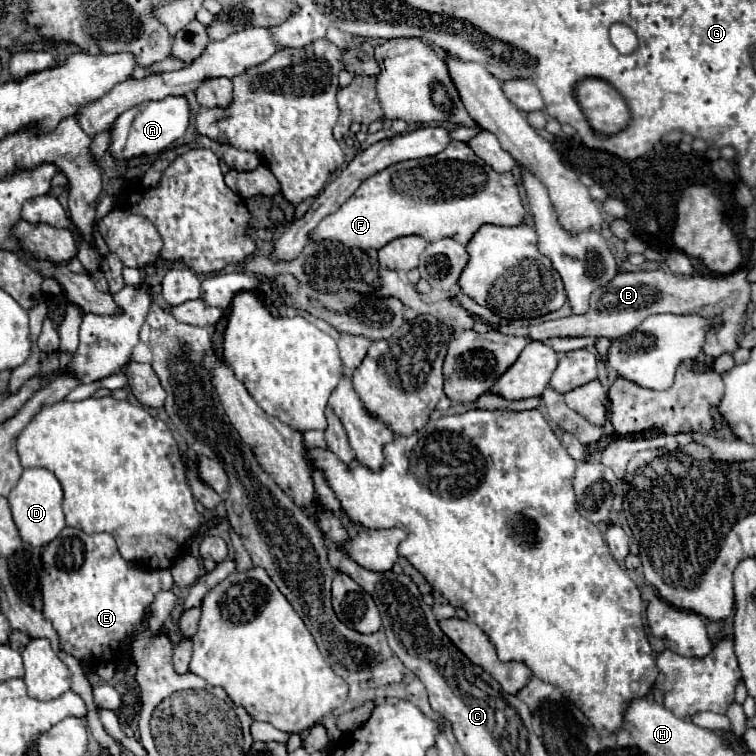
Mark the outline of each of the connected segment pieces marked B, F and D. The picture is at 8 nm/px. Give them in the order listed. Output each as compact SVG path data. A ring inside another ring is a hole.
M747 267L737 269L731 275L725 277L701 277L695 275L691 279L679 279L673 273L665 271L631 271L631 273L619 273L609 285L597 289L591 297L591 307L585 315L571 315L557 321L547 321L543 325L531 325L531 327L497 327L503 333L517 333L531 339L549 339L549 337L609 337L617 339L625 333L631 333L641 325L641 321L649 315L659 313L699 313L709 319L713 319L719 329L711 329L707 333L705 341L705 355L707 357L719 357L721 353L735 353L737 349L737 331L741 329L741 319L745 315L747 303L749 303L749 291L751 283L747 283Z
M451 141L435 157L395 163L369 177L369 181L363 181L337 213L325 217L317 229L309 233L309 239L341 241L343 245L365 249L365 253L381 249L397 237L409 235L425 237L427 243L457 237L461 245L467 245L481 225L519 225L523 215L525 207L513 173L493 171L467 143Z
M41 467L35 469L23 469L23 475L19 479L19 483L13 487L13 491L7 497L11 513L13 513L13 521L19 529L19 535L25 543L33 545L33 547L43 547L49 541L53 541L61 529L65 527L65 517L63 517L63 509L61 509L61 501L63 501L63 489L57 481L57 477Z

